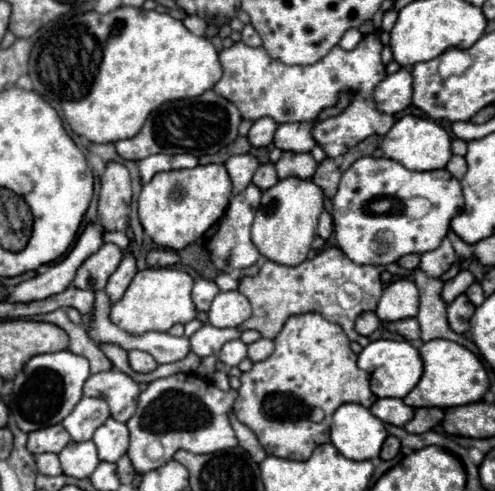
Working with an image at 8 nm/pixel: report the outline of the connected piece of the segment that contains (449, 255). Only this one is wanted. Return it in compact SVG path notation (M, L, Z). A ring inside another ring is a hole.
M448 238L442 240L442 244L436 250L424 252L420 256L420 270L426 272L432 278L440 278L452 264L456 262L456 254L454 248L450 244Z

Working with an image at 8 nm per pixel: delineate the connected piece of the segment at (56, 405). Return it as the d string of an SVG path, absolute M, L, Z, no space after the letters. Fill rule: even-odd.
M68 350L54 354L40 354L26 362L24 370L14 378L14 390L10 400L10 412L22 432L34 432L60 424L80 402L82 386L90 376L90 366L84 356L76 356Z

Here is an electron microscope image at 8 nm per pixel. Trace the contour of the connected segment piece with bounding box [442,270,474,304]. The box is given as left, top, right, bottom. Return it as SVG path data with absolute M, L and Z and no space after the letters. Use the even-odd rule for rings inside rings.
M460 270L460 274L458 274L456 278L452 278L452 280L448 280L448 282L444 284L442 300L444 300L446 304L450 304L456 296L464 294L466 288L468 288L472 282L474 282L474 276L472 276L468 270Z

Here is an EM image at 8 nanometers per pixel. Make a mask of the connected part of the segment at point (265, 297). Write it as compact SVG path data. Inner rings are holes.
M332 246L326 250L320 250L316 254L316 258L312 260L304 260L298 266L280 266L274 262L266 262L260 272L252 278L242 278L238 292L244 294L250 304L252 304L252 316L238 326L240 332L244 330L256 330L262 334L262 338L274 340L276 334L282 330L284 322L294 316L294 314L306 314L306 312L316 312L322 314L326 320L340 324L342 330L346 332L346 336L352 342L358 342L360 346L366 346L370 340L366 336L356 334L354 330L354 320L358 318L358 314L368 312L368 310L376 310L376 304L382 296L382 282L380 282L380 274L388 270L395 276L410 276L414 272L404 270L398 264L388 264L388 266L358 266L352 264L352 260L348 260L344 256L344 252L340 252L340 248ZM344 282L354 282L362 288L364 298L360 302L360 306L354 306L352 310L340 310L338 302L336 302L336 290L344 284Z

